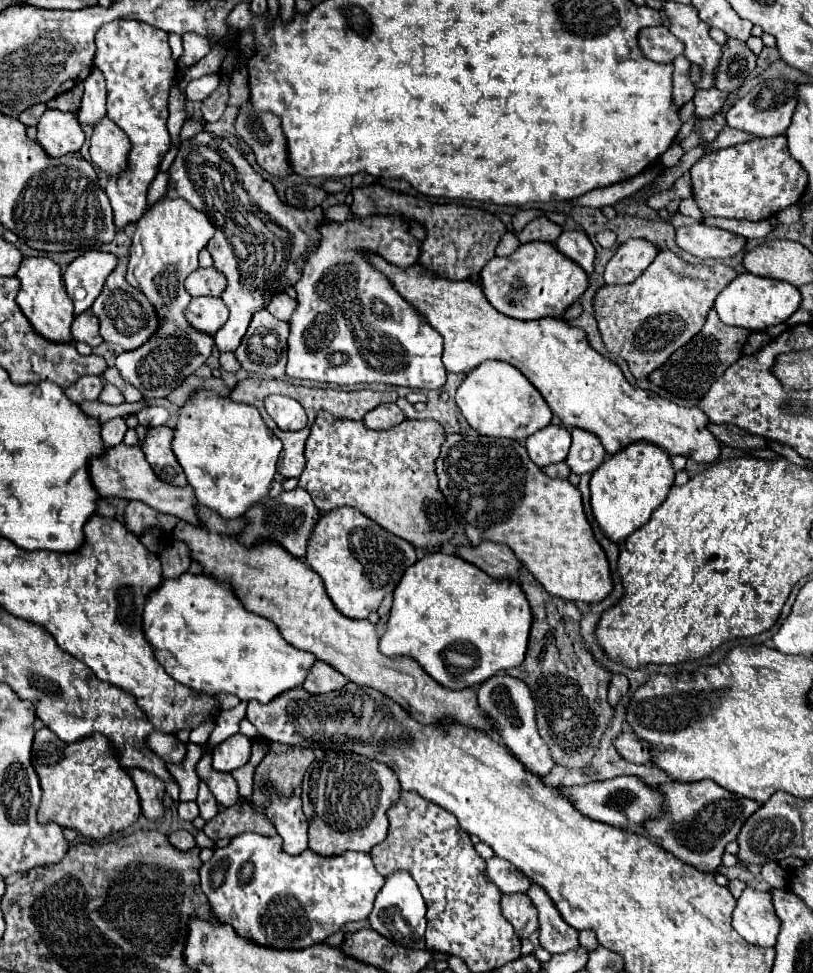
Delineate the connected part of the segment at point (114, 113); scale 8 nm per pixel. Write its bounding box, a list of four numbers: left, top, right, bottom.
[94,19,176,229]

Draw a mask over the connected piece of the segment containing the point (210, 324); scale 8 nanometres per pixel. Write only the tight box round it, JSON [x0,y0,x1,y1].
[186,297,228,335]

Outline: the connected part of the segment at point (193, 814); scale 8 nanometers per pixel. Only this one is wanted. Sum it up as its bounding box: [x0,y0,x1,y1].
[178,801,200,821]

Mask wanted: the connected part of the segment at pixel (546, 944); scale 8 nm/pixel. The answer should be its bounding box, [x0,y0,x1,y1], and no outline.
[528,883,580,955]

